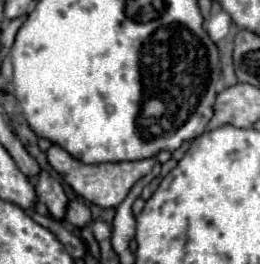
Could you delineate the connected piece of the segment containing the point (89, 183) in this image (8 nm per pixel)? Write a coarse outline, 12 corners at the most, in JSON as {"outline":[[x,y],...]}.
{"outline":[[62,147],[48,163],[84,199],[116,207],[154,157],[88,165]]}

